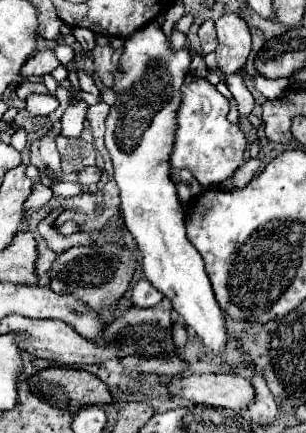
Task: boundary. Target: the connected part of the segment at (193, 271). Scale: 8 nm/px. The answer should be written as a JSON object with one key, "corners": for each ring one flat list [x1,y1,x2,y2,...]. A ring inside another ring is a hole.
{"corners":[[147,23,129,35,121,57,121,71,113,85,117,103,111,107,107,117,105,145,115,167,113,177,121,191,121,213,125,225,143,253,145,277,173,303,173,309,185,319,187,327,199,335,203,345,211,353,223,355,227,349,225,315,215,301,199,251,185,237,183,205,177,199,169,165,175,111,181,101,179,89,189,65,189,51,181,49,175,53,161,27,155,23]]}

